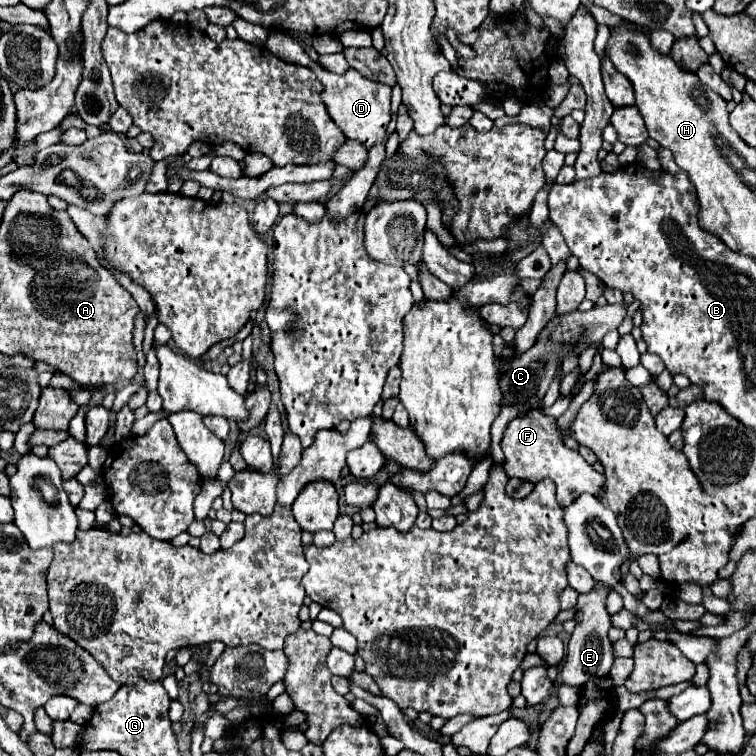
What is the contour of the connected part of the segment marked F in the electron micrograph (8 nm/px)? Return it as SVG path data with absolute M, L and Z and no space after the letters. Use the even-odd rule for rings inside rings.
M530 410L526 416L516 416L514 420L508 422L506 430L504 430L504 436L502 436L502 452L506 456L506 462L504 462L504 470L510 478L522 478L522 480L530 480L530 482L540 482L542 478L550 478L554 480L556 484L556 496L558 496L558 502L560 506L564 504L570 504L580 492L590 492L594 496L598 496L598 490L604 486L604 476L598 474L594 470L594 466L590 466L578 452L574 450L568 450L564 446L564 442L558 438L556 434L556 420L552 416L546 416L542 414L542 410Z

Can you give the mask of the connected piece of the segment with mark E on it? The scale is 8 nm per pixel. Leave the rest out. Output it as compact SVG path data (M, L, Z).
M596 582L590 592L578 594L578 602L574 606L576 628L574 628L570 644L568 644L568 658L564 660L564 666L560 670L562 684L566 684L566 686L582 686L588 680L606 678L612 668L614 654L612 654L612 642L608 638L608 630L612 624L610 624L610 614L606 610L608 592L610 592L610 584Z

